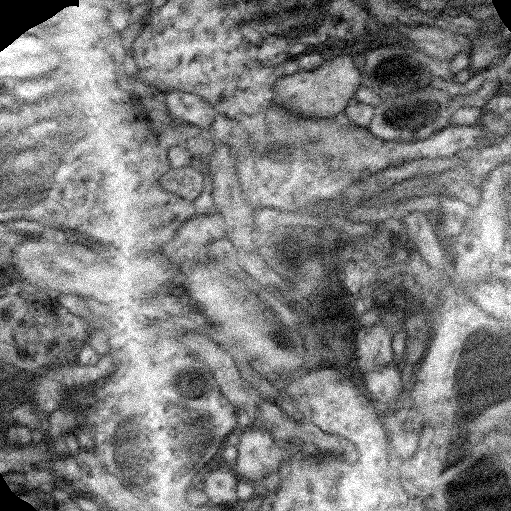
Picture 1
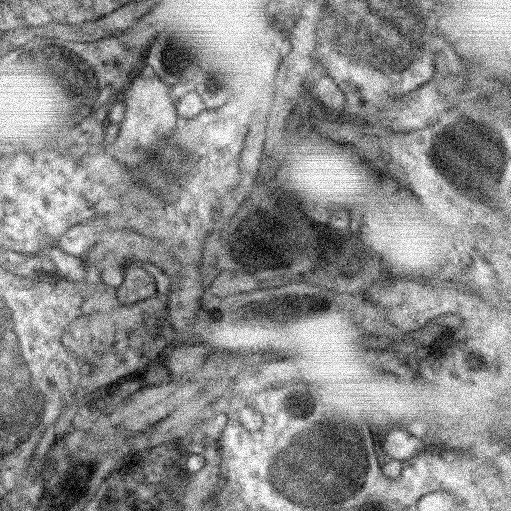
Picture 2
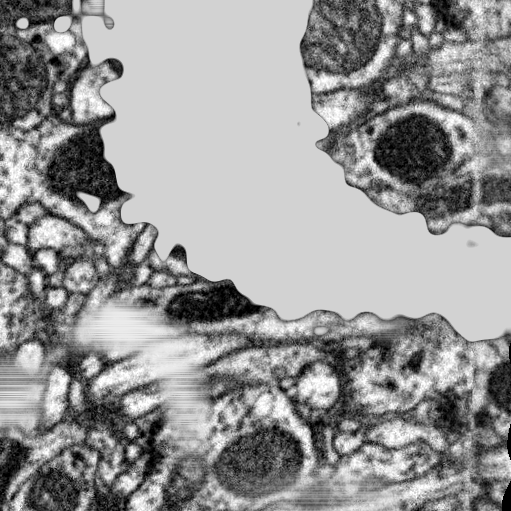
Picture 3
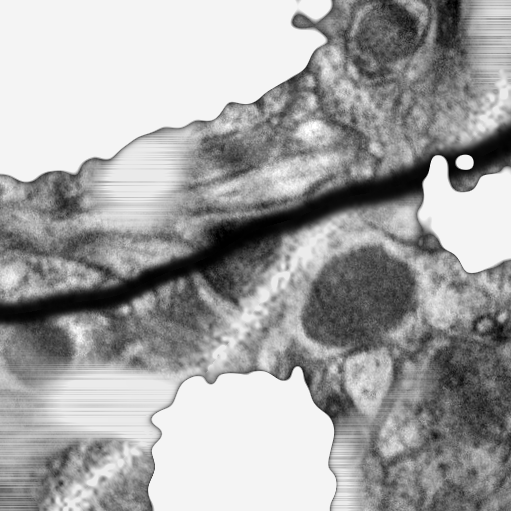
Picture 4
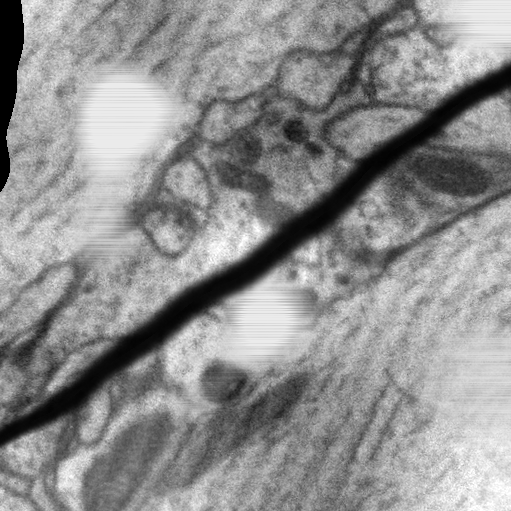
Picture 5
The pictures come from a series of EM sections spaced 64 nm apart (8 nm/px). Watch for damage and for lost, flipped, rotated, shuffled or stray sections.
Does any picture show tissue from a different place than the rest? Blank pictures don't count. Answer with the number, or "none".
5

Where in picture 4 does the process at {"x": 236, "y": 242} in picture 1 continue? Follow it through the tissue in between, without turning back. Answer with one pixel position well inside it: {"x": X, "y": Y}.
{"x": 407, "y": 223}

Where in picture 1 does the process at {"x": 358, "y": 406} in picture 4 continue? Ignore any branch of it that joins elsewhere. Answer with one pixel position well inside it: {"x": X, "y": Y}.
{"x": 322, "y": 95}

